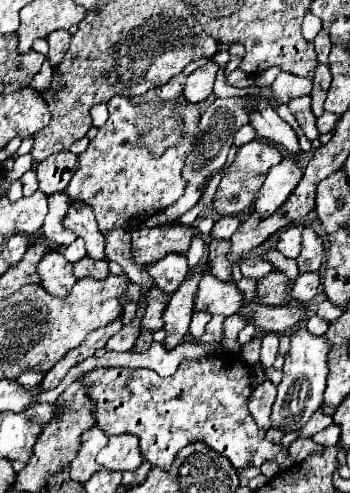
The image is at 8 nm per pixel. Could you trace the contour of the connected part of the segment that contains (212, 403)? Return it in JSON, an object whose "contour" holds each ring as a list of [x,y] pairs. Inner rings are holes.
{"contour":[[[214,353],[200,361],[184,361],[178,371],[170,377],[160,377],[150,369],[126,369],[126,367],[98,367],[82,375],[90,397],[96,401],[96,421],[106,435],[134,433],[140,439],[142,457],[152,465],[168,471],[176,453],[194,441],[204,441],[210,449],[222,453],[230,459],[234,469],[240,467],[260,467],[264,461],[276,461],[282,469],[290,467],[288,449],[280,443],[270,443],[264,439],[264,429],[256,425],[248,411],[250,387],[250,367],[244,367],[240,359],[230,353]]]}

